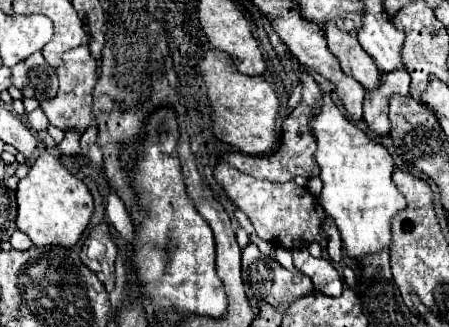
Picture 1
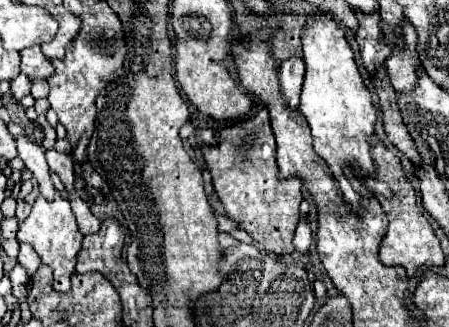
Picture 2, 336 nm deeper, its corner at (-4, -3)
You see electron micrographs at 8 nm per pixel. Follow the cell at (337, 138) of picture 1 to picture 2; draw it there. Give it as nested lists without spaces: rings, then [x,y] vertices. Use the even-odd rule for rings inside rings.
[[[310,16],[308,28],[302,34],[302,50],[304,50],[304,62],[306,62],[306,76],[304,76],[304,86],[300,94],[300,112],[310,124],[314,150],[330,166],[332,176],[340,184],[340,190],[346,202],[352,206],[352,210],[360,208],[362,196],[348,182],[344,168],[350,168],[354,174],[362,172],[364,176],[360,182],[366,190],[370,190],[372,196],[392,198],[394,192],[390,190],[390,186],[386,186],[374,176],[374,162],[370,158],[368,136],[374,134],[376,108],[356,68],[354,54],[344,38],[344,32],[338,28],[338,24],[332,18]]]

